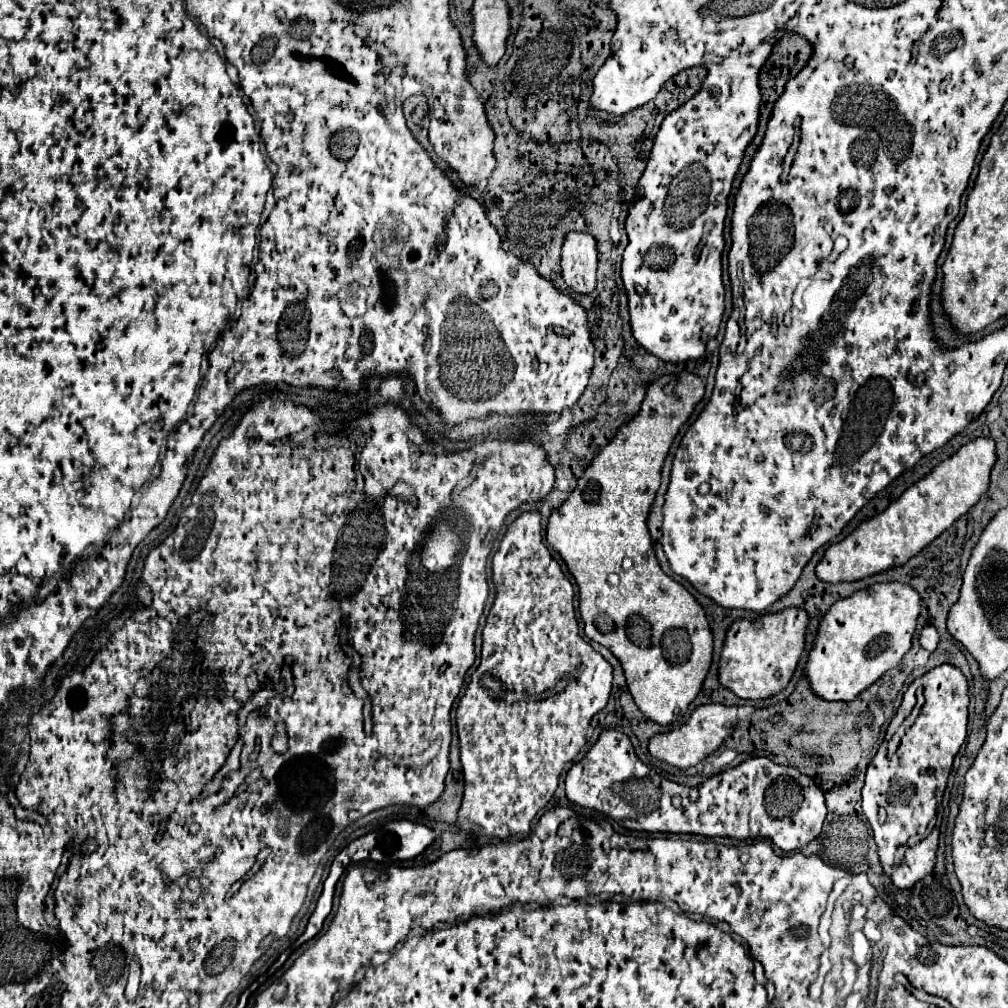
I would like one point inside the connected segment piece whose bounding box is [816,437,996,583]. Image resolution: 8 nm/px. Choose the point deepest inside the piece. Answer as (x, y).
(925, 510)

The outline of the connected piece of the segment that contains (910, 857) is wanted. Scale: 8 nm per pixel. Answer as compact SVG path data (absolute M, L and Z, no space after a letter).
M941 818L924 841L906 851L906 857L900 867L890 865L890 877L896 887L912 889L918 881L928 877L928 873L932 873L939 846L940 822Z

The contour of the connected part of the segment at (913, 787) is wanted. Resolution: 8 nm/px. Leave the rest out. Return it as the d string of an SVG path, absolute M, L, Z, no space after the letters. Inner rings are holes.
M940 665L918 677L903 694L902 702L890 721L886 741L878 749L878 761L872 759L866 771L866 785L862 789L862 811L872 825L874 841L878 845L880 863L884 869L894 861L896 851L914 835L924 835L938 805L952 771L952 761L966 739L968 723L968 681L954 665ZM918 687L924 691L924 705L912 727L906 729L896 753L886 757L886 741L903 724L916 704ZM914 731L914 733L912 733Z

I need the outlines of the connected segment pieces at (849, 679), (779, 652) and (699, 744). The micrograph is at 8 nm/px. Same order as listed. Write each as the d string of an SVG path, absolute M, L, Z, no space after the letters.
M878 583L874 587L874 593L868 589L856 591L854 595L834 603L830 611L824 615L818 637L814 641L814 649L810 651L806 673L810 679L810 687L816 695L820 695L826 701L852 701L856 699L864 689L868 689L876 679L880 679L886 671L894 669L902 657L910 651L912 635L916 631L916 623L922 611L922 597L920 593L906 585L906 583Z
M788 607L774 615L762 615L754 621L734 621L726 633L720 657L720 683L742 699L768 699L780 693L792 679L806 645L808 613L798 607Z
M720 703L700 705L682 727L674 729L670 733L662 733L662 735L652 737L648 751L652 757L656 757L668 765L674 765L678 769L694 767L696 763L704 761L708 755L712 755L724 743L724 739L734 731L734 727L738 725L736 711L738 711L738 707L726 707Z

